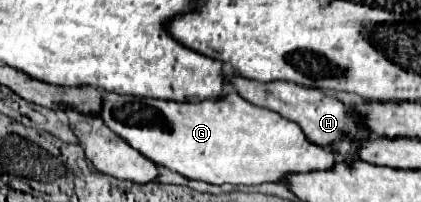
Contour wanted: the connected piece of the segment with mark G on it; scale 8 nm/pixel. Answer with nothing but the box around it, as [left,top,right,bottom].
[101,91,335,185]

